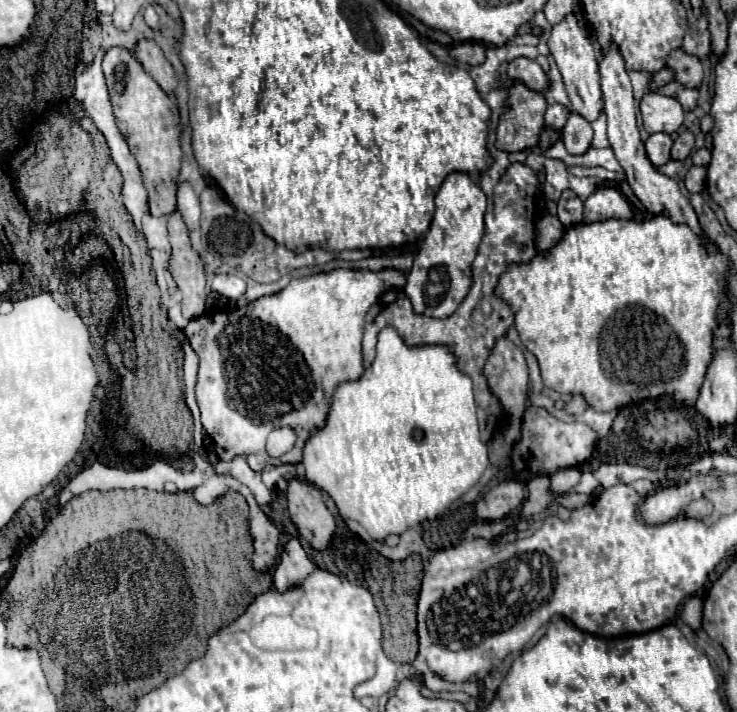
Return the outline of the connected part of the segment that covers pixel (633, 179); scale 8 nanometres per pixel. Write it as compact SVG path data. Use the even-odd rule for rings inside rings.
M612 46L610 50L606 50L602 54L602 58L598 62L598 70L600 70L600 78L602 78L604 112L608 116L608 140L610 140L610 146L612 146L614 154L616 154L616 160L620 162L620 166L626 172L626 180L628 180L630 188L634 190L634 194L646 206L648 212L652 212L652 214L668 212L668 216L672 216L672 220L688 220L688 224L692 224L692 228L696 228L696 232L700 232L696 212L690 206L690 202L682 196L676 180L668 178L666 174L656 172L656 168L650 164L650 160L644 152L644 144L640 140L638 126L636 126L636 108L634 108L630 78L626 74L624 60L622 60L616 46Z

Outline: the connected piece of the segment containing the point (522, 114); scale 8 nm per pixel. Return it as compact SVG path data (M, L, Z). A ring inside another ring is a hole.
M514 82L508 92L508 112L498 126L498 148L516 152L538 144L544 128L544 112L544 98L524 84Z

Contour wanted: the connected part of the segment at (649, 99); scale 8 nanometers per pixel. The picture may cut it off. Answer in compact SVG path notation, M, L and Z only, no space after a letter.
M648 92L642 96L640 112L642 112L642 124L648 134L654 132L672 134L682 126L684 120L684 110L680 102L676 98L658 92Z

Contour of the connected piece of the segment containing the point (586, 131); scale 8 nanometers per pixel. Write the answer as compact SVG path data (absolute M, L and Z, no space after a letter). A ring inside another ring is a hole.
M570 114L566 126L562 128L562 138L570 154L584 154L592 140L590 122L580 114Z

